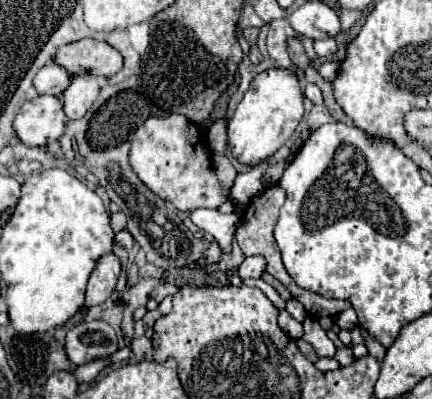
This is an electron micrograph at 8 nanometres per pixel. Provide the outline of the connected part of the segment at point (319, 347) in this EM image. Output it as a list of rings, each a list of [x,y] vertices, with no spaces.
[[[312,328],[310,336],[308,336],[308,342],[312,344],[312,348],[318,352],[318,356],[328,356],[332,358],[336,354],[336,346],[334,342],[326,336],[326,332],[322,328]]]

